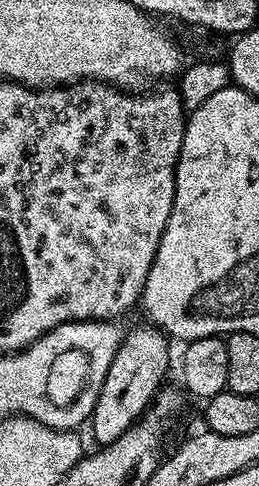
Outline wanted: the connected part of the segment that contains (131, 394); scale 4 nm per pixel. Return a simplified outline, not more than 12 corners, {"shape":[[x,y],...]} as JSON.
{"shape":[[159,328],[121,342],[90,419],[100,444],[144,417],[165,385]]}

